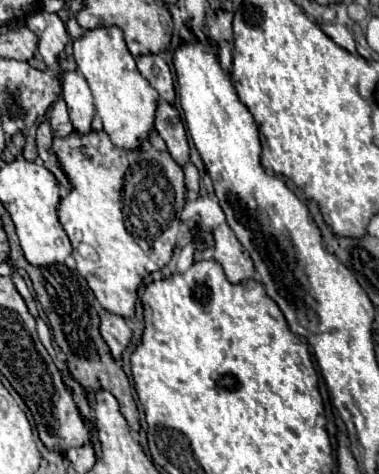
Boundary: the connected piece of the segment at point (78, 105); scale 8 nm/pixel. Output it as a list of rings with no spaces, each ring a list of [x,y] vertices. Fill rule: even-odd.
[[[68,71],[62,75],[62,97],[68,105],[74,131],[80,135],[88,135],[92,131],[92,119],[96,115],[96,109],[92,103],[90,87],[80,71]]]

